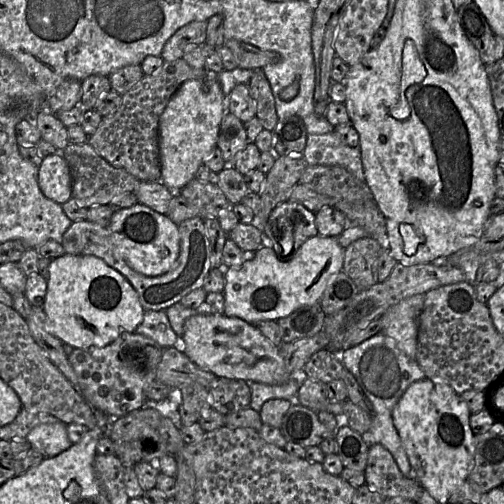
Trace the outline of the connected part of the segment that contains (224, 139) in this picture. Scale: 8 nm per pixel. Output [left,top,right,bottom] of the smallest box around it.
[217,112,249,166]

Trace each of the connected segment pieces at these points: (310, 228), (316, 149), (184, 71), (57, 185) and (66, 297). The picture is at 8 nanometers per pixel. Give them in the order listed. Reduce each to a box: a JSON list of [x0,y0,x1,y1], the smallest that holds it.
[[266,201,318,261],[303,131,365,181],[88,59,206,182],[37,152,72,205],[43,255,144,348]]

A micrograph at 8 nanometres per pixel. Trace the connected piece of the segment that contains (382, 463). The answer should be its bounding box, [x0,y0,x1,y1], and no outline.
[364,444,423,503]

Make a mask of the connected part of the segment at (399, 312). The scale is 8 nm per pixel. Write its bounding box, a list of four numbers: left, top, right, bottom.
[381,294,425,359]

